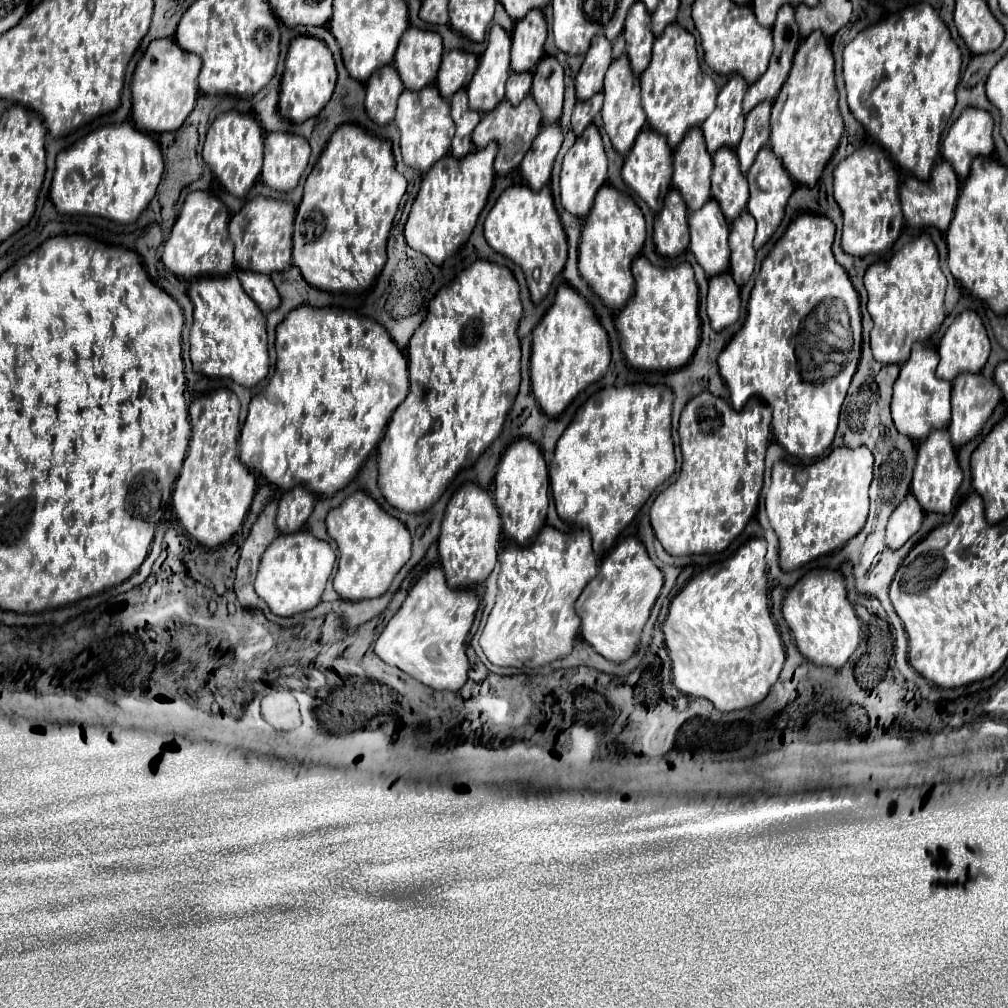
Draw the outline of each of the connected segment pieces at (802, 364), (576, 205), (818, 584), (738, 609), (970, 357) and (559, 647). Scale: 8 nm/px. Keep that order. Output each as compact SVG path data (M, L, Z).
M798 215L762 263L750 293L748 317L742 329L718 355L720 375L730 389L730 403L742 409L750 397L760 397L774 411L774 437L796 457L818 457L834 441L840 409L860 359L862 323L860 299L848 273L834 259L834 223L824 215Z
M592 123L590 127L586 127L586 131L576 139L576 143L570 147L570 151L564 157L562 163L562 175L560 175L560 199L566 211L570 211L576 217L584 217L588 215L594 195L598 191L600 185L606 183L606 169L608 169L608 161L606 161L606 151L600 139L600 133L596 129L596 125Z
M814 569L806 573L792 589L788 589L782 615L794 633L800 653L816 665L842 667L860 643L860 619L846 599L846 585L840 571Z
M752 539L730 559L694 575L672 599L668 619L662 625L664 641L672 657L674 685L686 695L710 699L718 711L736 711L760 703L776 683L784 665L784 643L768 609L768 575L764 557L766 541Z
M962 311L954 321L952 325L946 329L944 337L940 339L940 347L938 347L938 353L940 353L940 363L938 363L938 375L946 381L952 381L958 373L962 371L970 371L970 373L978 373L988 355L990 355L990 339L988 339L988 333L982 325L982 319L978 317L976 311Z
M544 525L528 549L520 549L520 545L504 549L500 553L496 603L480 635L484 655L500 667L540 667L570 655L580 629L574 603L596 571L598 561L592 551L590 531L584 527L564 533Z

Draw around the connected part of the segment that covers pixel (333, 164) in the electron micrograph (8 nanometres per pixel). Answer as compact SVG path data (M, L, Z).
M340 125L332 133L312 173L306 177L304 197L296 211L292 259L302 271L302 277L312 287L332 293L370 289L386 263L386 239L404 193L406 179L394 167L392 141L370 135L360 125Z

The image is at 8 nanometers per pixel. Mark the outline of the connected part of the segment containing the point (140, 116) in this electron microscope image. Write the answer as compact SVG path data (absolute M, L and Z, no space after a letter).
M154 39L148 45L144 57L138 61L134 79L132 79L132 121L134 125L144 133L164 133L164 131L180 129L198 99L196 77L200 73L200 67L202 67L200 57L196 53L180 49L174 39Z

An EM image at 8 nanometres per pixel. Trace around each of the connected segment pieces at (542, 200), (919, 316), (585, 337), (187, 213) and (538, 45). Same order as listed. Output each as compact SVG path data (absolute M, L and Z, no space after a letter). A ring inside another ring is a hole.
M512 185L504 189L484 221L484 235L494 251L506 255L524 269L532 301L540 303L548 295L554 279L562 273L568 257L566 231L554 207L550 187L546 185L542 191L530 191L528 185ZM534 269L540 269L540 281L534 281Z
M928 235L906 243L890 261L874 263L866 269L864 287L868 291L868 313L874 321L870 345L880 363L904 363L914 341L926 341L944 321L946 277L938 265L936 245Z
M560 285L552 307L532 331L530 379L532 393L548 417L558 417L590 383L604 377L610 365L608 335L594 309L570 285Z
M192 191L188 193L182 211L172 227L172 233L162 249L162 263L166 271L192 279L198 275L226 275L234 269L234 245L228 237L228 221L230 213L226 205L206 193L206 191Z
M528 11L512 31L512 71L534 71L544 55L546 21L542 11Z

